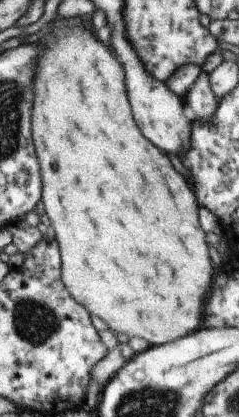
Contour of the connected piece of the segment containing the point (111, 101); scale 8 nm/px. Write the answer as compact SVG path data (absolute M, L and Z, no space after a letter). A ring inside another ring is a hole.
M56 27L52 29L50 35L44 35L42 37L42 49L44 53L40 53L40 65L36 69L36 89L34 89L34 105L36 105L36 113L32 113L32 133L36 133L36 153L40 153L40 165L44 169L44 209L48 213L48 217L52 219L52 227L56 229L56 241L60 241L59 249L61 252L61 258L63 259L63 281L70 291L70 294L81 304L90 310L91 313L98 318L102 319L109 328L111 328L116 334L126 333L130 337L142 337L142 339L148 339L150 345L162 345L162 343L168 343L168 341L174 341L174 339L180 339L180 337L186 337L190 333L194 333L200 325L202 325L202 305L204 305L204 297L212 285L212 279L214 279L214 263L210 259L210 247L208 247L208 241L206 241L206 233L202 231L200 227L200 221L198 221L198 199L196 199L196 193L192 191L190 183L180 175L176 173L172 161L168 159L168 155L164 155L156 145L152 145L144 135L140 137L140 127L136 125L134 121L134 115L132 115L132 107L130 107L130 101L128 101L128 93L126 93L126 71L122 67L122 63L116 59L116 55L112 53L110 47L106 47L90 29L74 29L74 27Z

